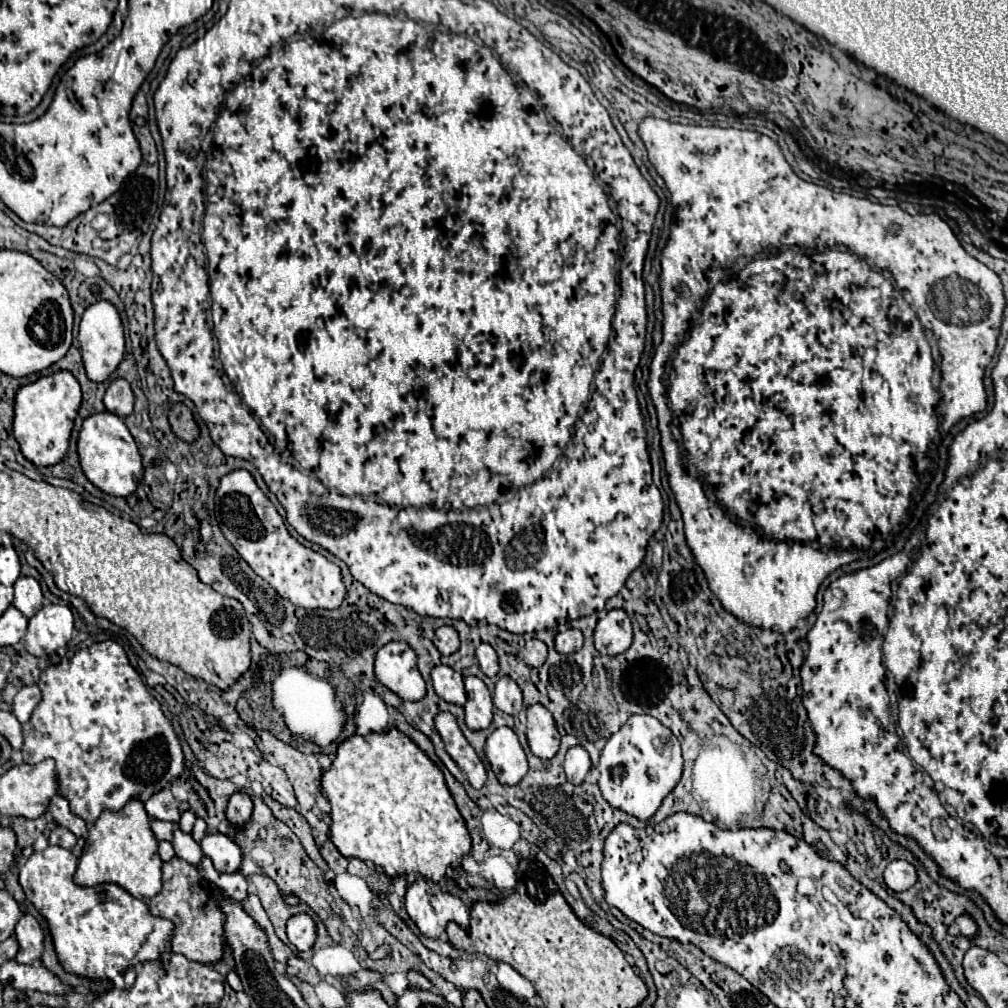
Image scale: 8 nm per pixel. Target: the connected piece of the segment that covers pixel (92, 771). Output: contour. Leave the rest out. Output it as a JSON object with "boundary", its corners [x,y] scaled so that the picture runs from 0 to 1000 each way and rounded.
{"boundary":[[[95,637],[75,647],[69,655],[50,661],[42,667],[38,681],[42,685],[42,696],[24,718],[24,756],[32,758],[54,752],[60,788],[69,796],[71,806],[87,817],[91,817],[101,804],[119,804],[131,792],[145,796],[153,786],[169,780],[169,774],[183,766],[183,748],[169,714],[163,710],[159,696],[145,685],[145,679],[117,637]]]}

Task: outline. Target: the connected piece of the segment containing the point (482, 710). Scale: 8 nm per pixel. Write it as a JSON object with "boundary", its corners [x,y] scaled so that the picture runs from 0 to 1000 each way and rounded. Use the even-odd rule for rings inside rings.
{"boundary":[[[464,671],[462,673],[462,688],[464,688],[464,696],[460,698],[462,720],[468,724],[484,722],[488,716],[490,698],[488,698],[488,690],[486,690],[482,679],[472,671]]]}

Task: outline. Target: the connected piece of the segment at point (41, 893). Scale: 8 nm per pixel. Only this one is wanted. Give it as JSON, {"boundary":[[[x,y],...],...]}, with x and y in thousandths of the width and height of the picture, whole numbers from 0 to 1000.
{"boundary":[[[48,839],[42,845],[34,845],[26,857],[20,861],[20,877],[26,885],[26,891],[34,897],[34,901],[48,913],[48,921],[54,933],[54,940],[60,956],[65,964],[85,968],[91,972],[113,972],[115,964],[121,966],[127,958],[135,958],[145,952],[157,952],[159,944],[169,942],[169,931],[173,917],[165,911],[153,911],[143,893],[133,891],[117,877],[99,877],[99,879],[77,879],[73,877],[73,865],[77,859],[77,851],[62,841]]]}

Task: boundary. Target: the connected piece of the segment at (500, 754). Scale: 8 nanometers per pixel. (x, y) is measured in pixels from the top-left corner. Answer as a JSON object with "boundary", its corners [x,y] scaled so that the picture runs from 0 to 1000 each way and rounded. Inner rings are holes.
{"boundary":[[[492,722],[482,734],[482,752],[498,778],[514,778],[522,766],[524,756],[520,742],[508,722]]]}

